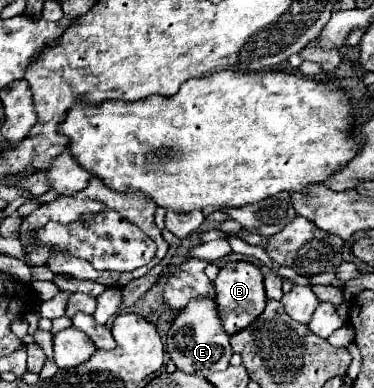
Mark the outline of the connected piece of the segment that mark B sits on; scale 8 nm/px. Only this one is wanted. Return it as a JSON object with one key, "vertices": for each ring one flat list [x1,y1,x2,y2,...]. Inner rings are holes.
{"vertices":[[236,261,236,263,226,263,218,277,216,277,216,311,220,315,222,327,226,335,234,335,236,331,242,331,252,323,266,305,266,293,264,293,264,283,262,283,262,273,258,265,246,263,246,261]]}

